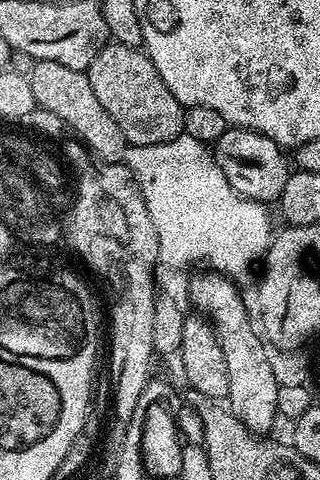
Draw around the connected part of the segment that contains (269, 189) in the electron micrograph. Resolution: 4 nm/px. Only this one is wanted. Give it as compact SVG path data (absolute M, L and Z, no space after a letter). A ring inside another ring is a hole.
M226 127L223 135L219 135L219 139L213 142L211 152L219 163L219 171L227 175L227 183L231 183L236 193L252 201L280 202L283 186L291 172L291 161L286 150L271 139L267 139L267 135L250 129Z

